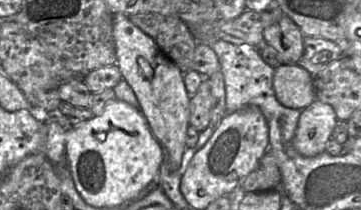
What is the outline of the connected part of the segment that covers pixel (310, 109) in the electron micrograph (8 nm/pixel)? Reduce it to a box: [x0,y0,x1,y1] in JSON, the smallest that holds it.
[292,99,336,157]

